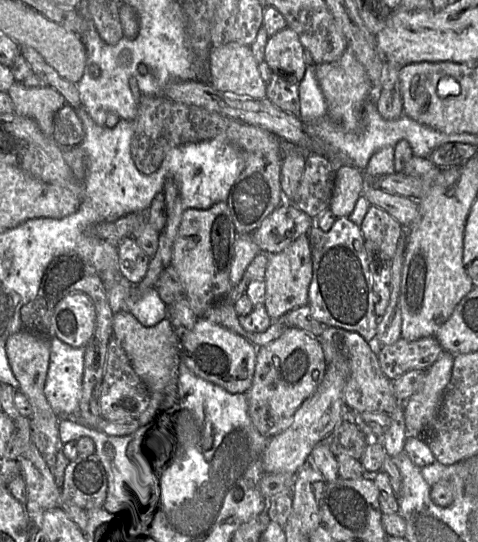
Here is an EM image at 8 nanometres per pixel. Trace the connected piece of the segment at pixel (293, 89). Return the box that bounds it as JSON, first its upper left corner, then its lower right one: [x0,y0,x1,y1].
[266,71,299,115]

